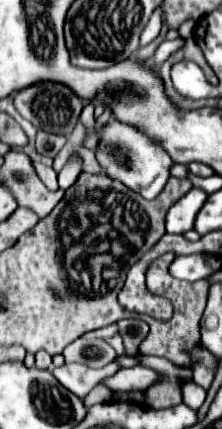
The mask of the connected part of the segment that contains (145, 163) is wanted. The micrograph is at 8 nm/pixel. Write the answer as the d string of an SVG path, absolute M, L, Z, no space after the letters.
M111 118L105 126L99 128L97 136L99 136L99 144L95 150L95 158L103 168L103 174L123 182L129 190L141 194L145 200L153 200L165 188L171 176L169 170L173 166L173 160L169 158L165 148L161 144L155 144L141 128Z

